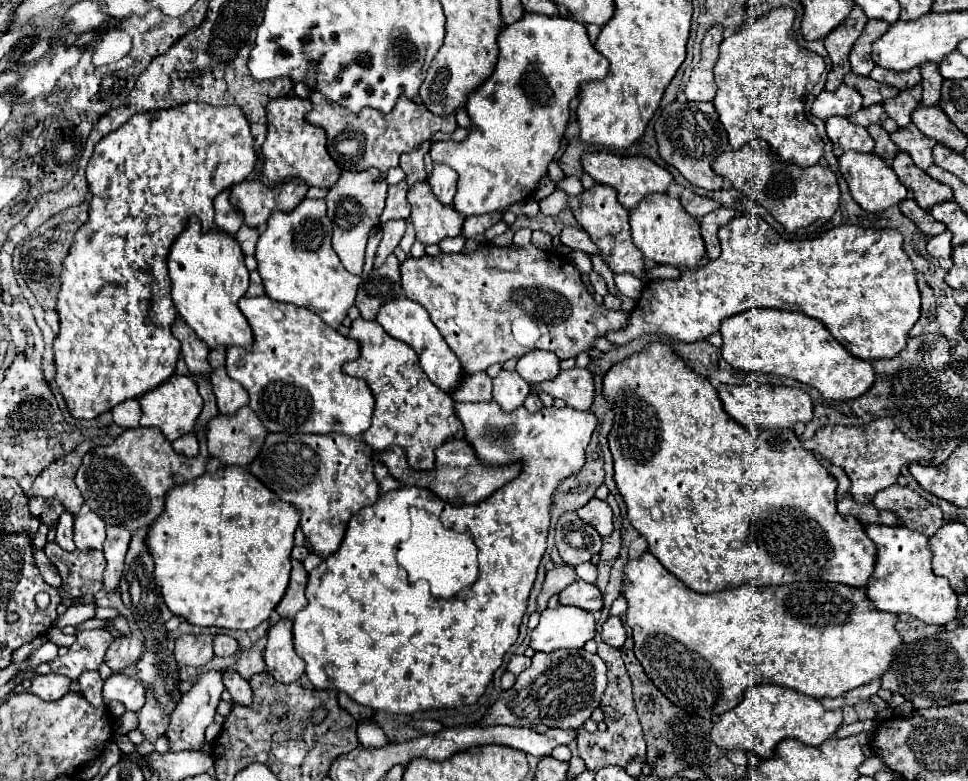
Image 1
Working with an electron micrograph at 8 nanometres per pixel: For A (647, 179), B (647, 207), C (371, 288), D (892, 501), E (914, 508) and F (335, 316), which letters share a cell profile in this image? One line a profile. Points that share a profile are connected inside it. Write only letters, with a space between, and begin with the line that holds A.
A
B
C
D E
F

